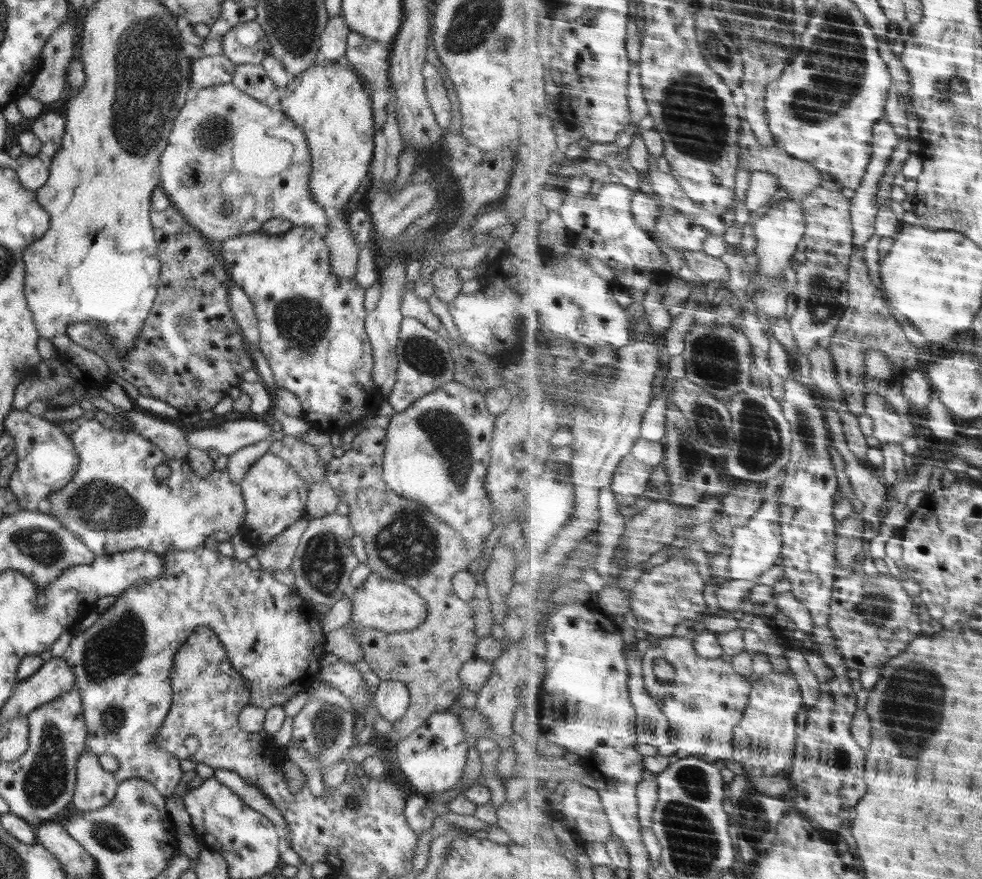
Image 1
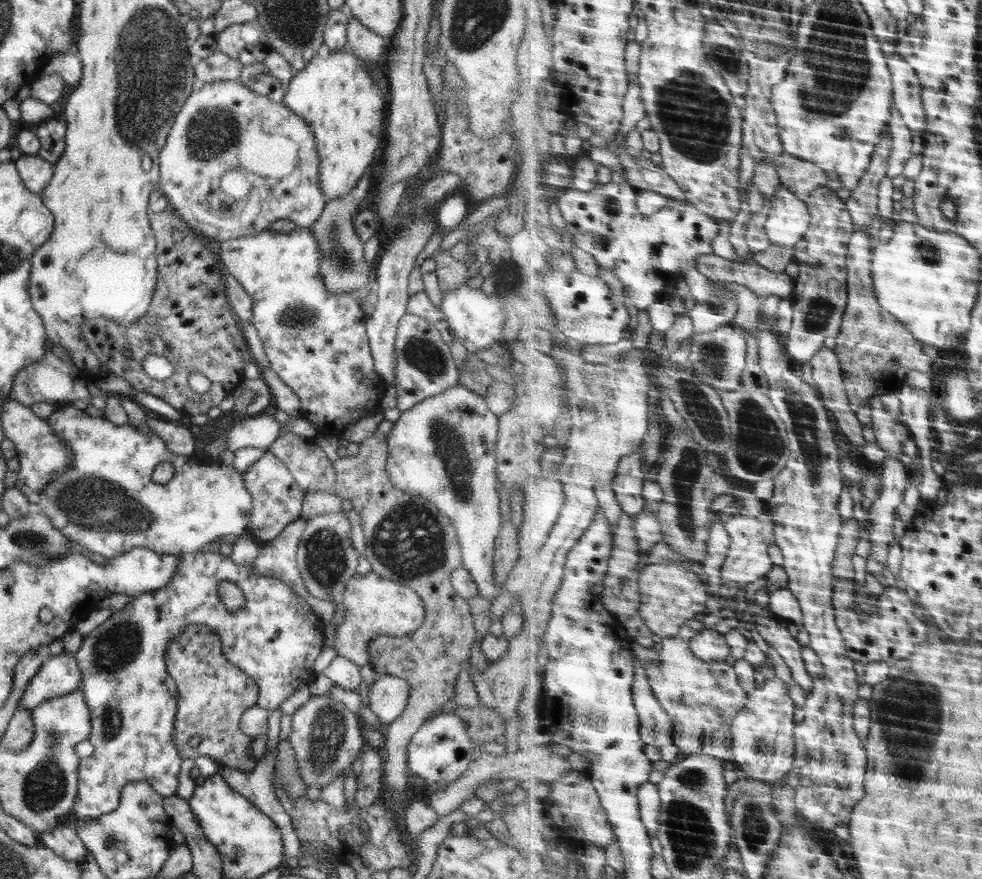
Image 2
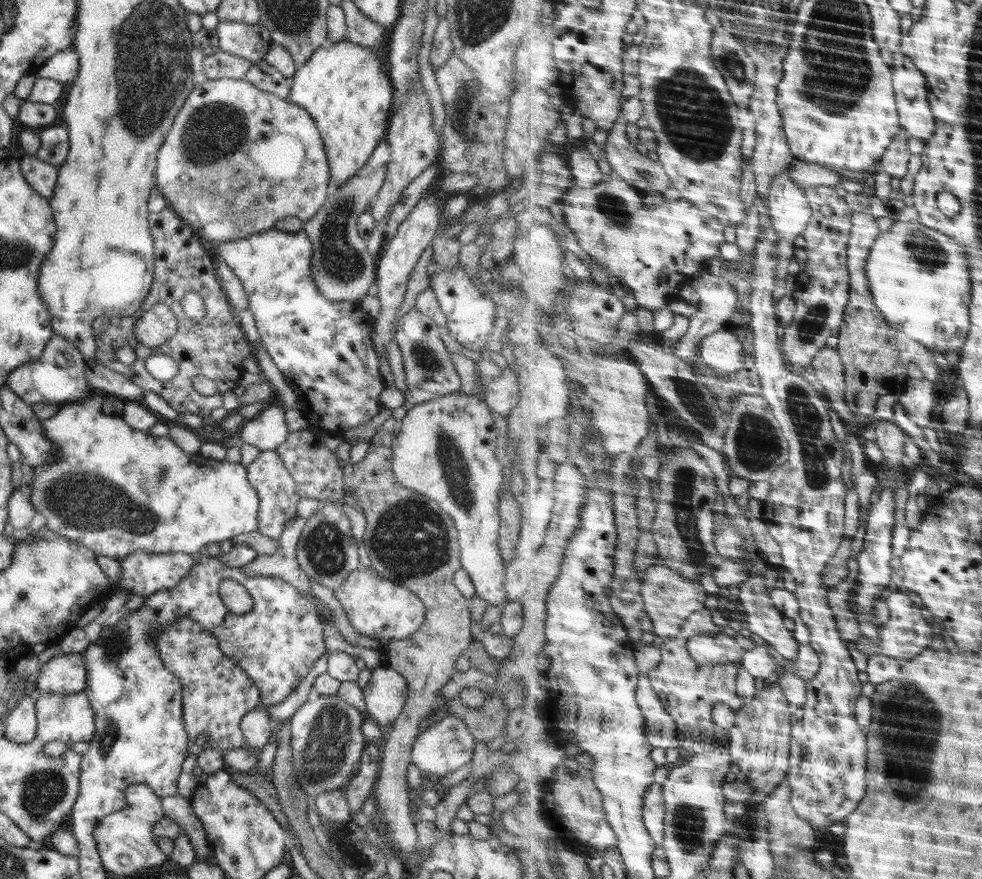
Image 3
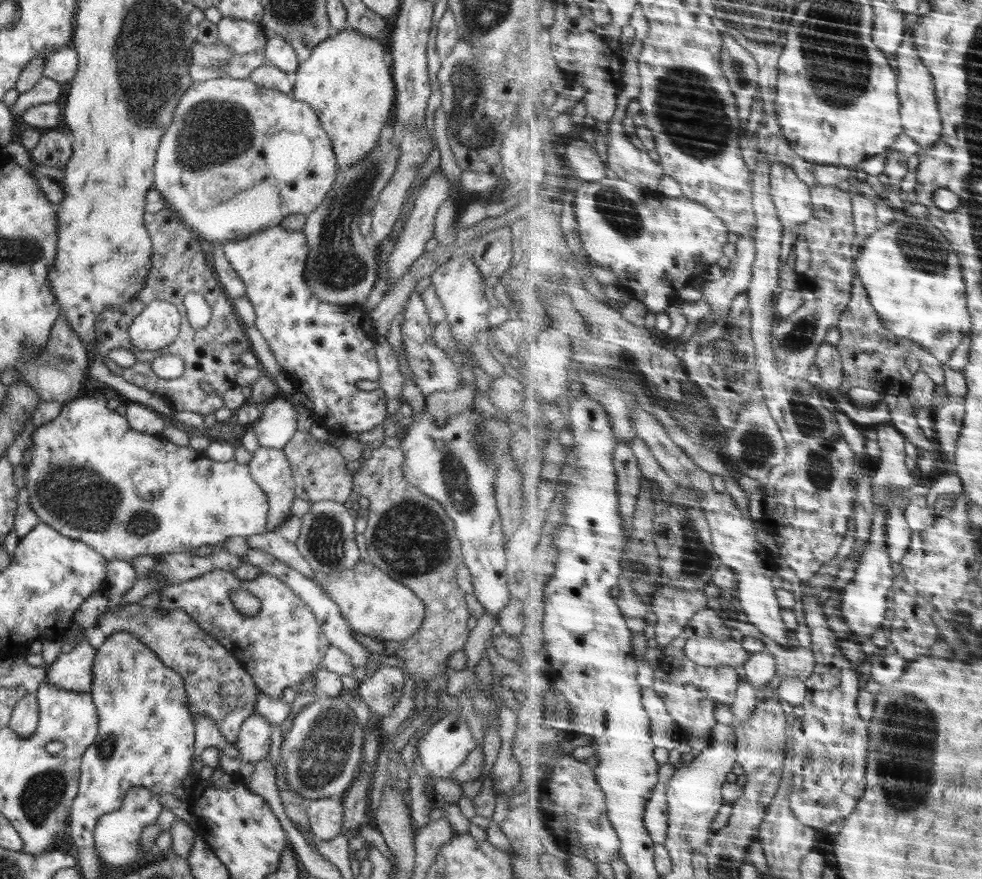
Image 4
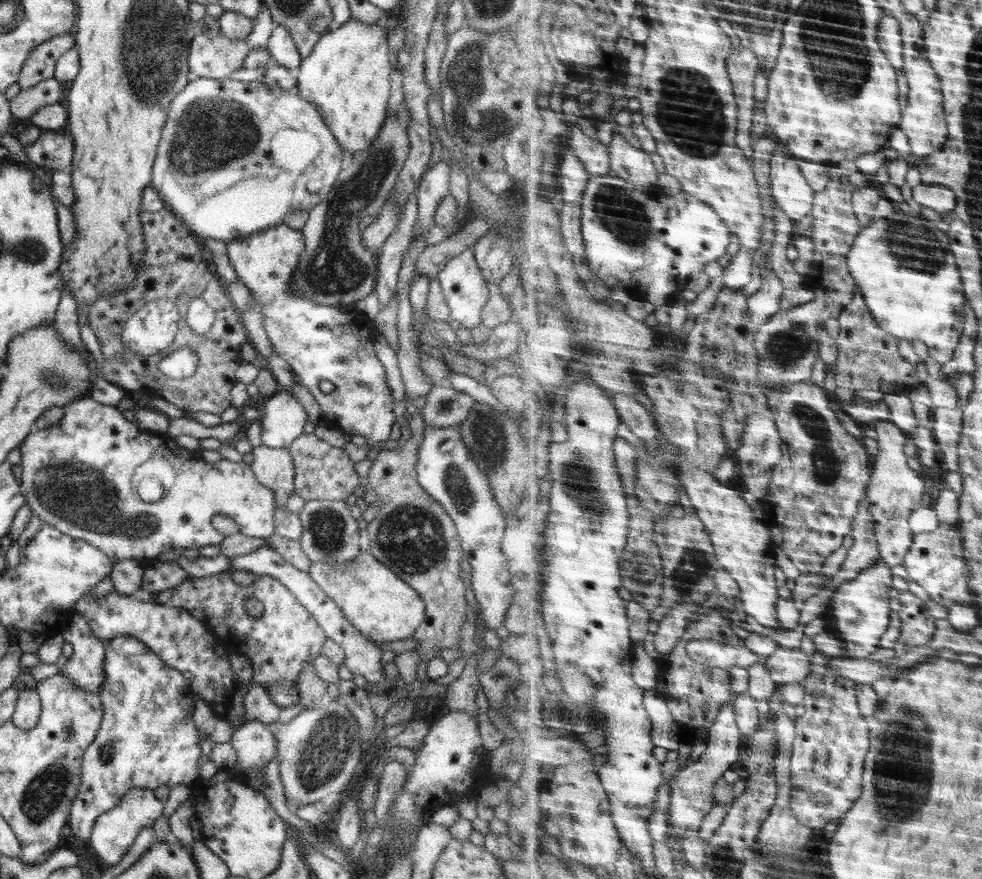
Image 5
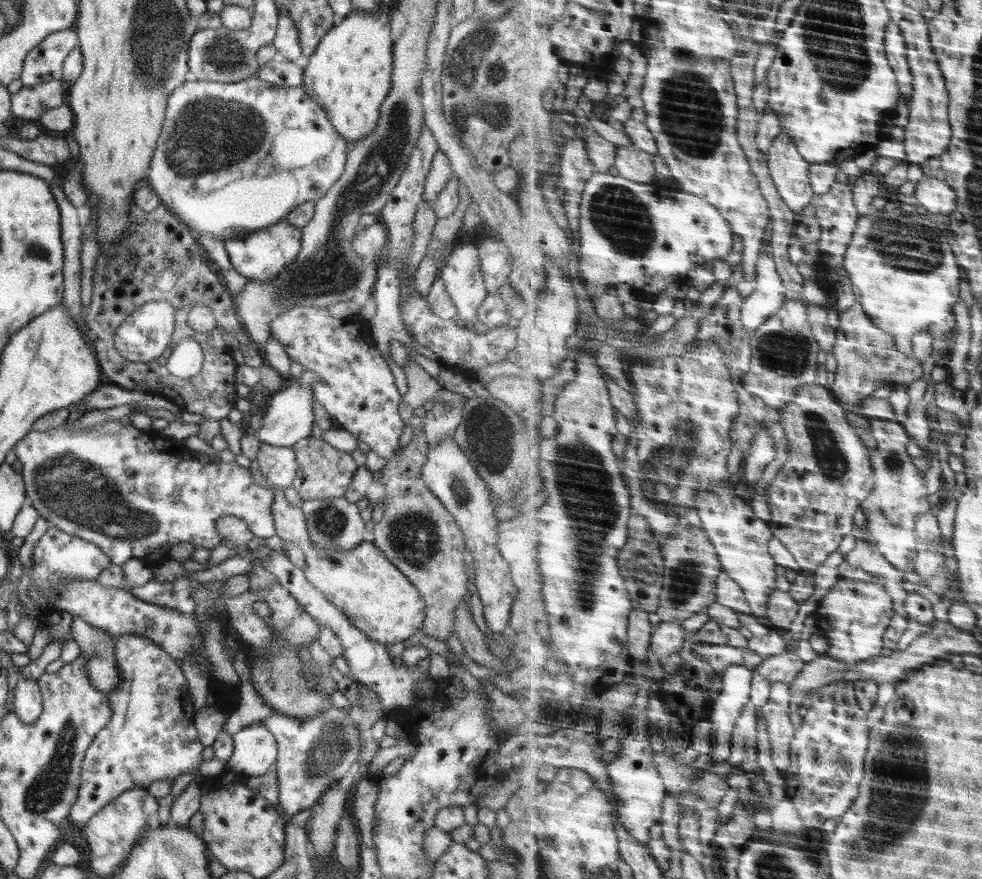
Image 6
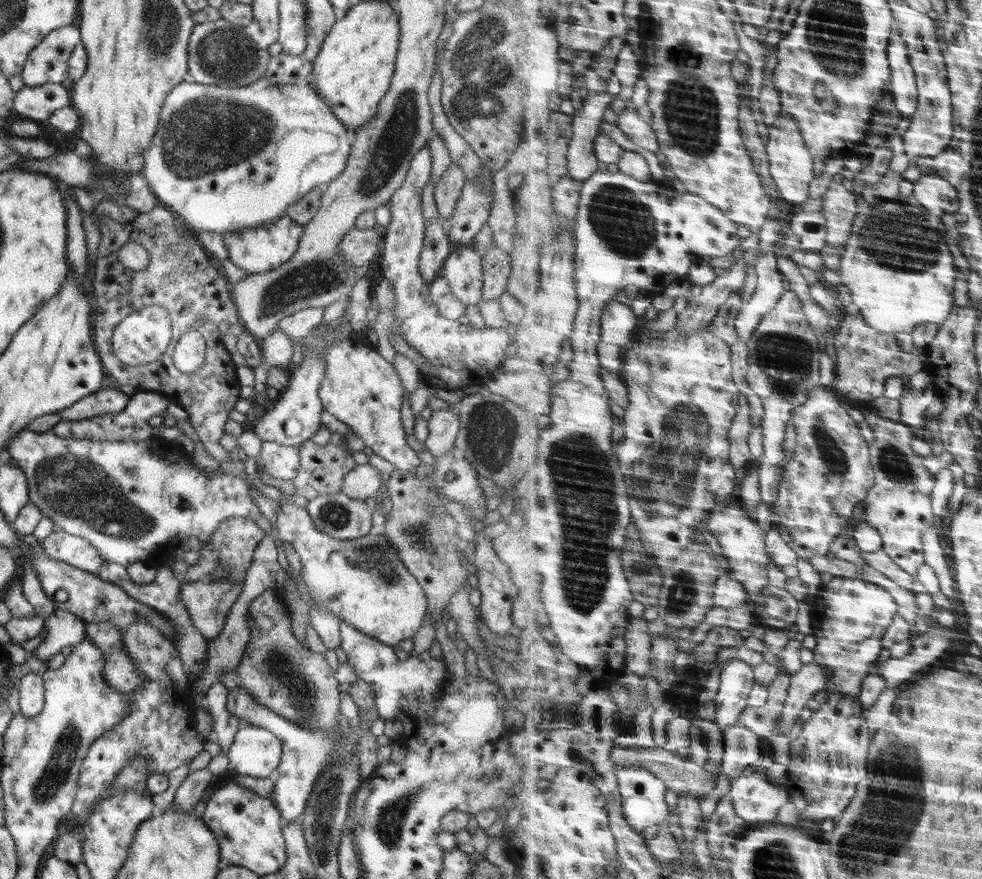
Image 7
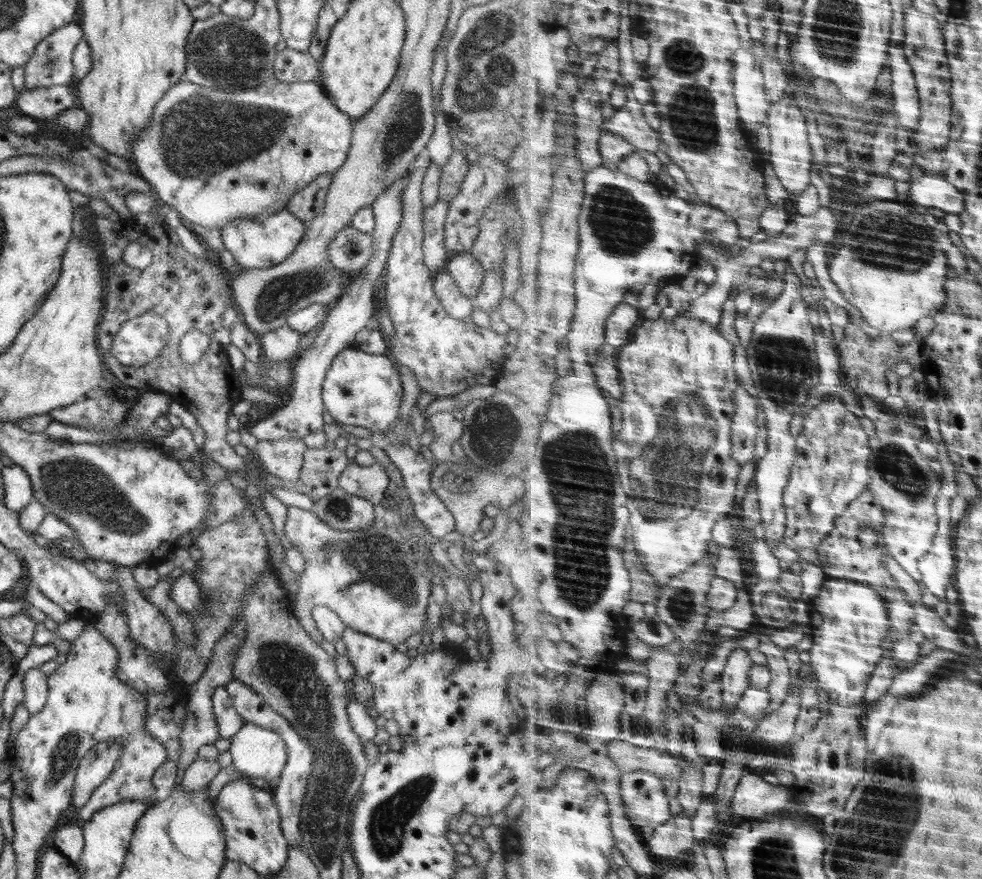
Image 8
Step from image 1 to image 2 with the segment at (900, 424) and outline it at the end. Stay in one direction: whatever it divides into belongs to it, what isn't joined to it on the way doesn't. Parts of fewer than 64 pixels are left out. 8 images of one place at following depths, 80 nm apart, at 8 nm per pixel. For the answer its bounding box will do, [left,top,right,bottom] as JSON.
[871,396,913,458]

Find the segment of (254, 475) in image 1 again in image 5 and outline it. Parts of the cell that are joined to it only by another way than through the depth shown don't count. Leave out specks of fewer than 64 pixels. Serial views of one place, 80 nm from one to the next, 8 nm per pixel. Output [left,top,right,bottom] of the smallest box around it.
[250,445,295,507]

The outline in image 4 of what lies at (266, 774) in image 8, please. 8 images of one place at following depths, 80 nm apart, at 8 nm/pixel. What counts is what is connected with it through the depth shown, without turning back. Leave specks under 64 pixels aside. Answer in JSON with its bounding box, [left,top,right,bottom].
[235,714,270,762]

